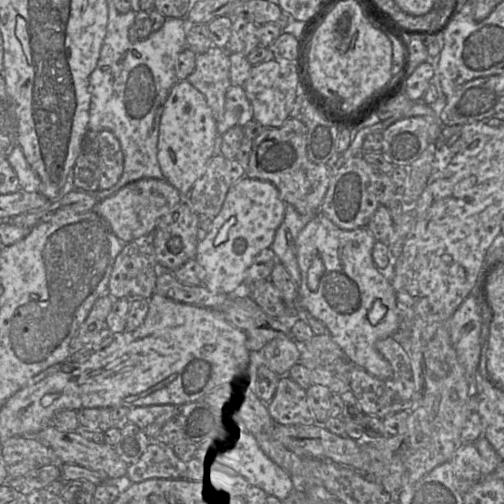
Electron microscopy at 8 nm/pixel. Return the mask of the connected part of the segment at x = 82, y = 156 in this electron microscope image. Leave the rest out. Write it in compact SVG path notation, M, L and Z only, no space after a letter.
M87 130L79 155L66 180L66 192L96 192L112 187L123 172L124 156L119 141L108 130Z

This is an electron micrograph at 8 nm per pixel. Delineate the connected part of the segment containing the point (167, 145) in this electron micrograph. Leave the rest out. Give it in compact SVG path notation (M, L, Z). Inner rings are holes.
M187 80L178 81L168 94L159 122L157 158L164 179L181 194L189 194L215 154L216 121L205 96Z

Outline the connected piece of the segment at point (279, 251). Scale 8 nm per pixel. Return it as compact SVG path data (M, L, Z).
M287 205L284 220L276 230L270 246L276 254L277 264L287 268L297 288L300 281L300 271L296 257L296 240L301 230L317 214L318 212L300 215L292 206Z

